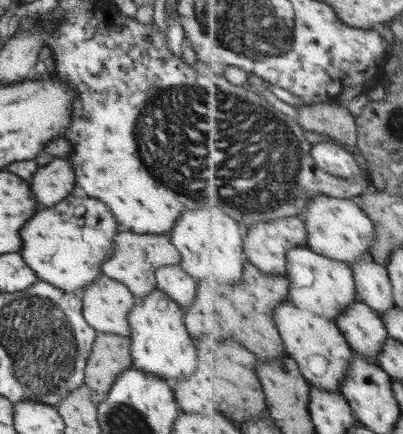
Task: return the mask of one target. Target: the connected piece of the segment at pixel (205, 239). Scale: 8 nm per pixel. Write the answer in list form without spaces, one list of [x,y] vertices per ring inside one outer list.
[[[201,208],[183,212],[173,222],[168,239],[179,253],[180,268],[191,278],[217,280],[221,284],[231,284],[231,286],[243,282],[245,248],[243,248],[241,226],[223,210]]]

